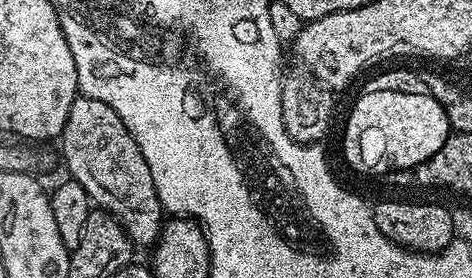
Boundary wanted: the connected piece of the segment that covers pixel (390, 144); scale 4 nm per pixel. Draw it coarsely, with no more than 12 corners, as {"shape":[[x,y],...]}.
{"shape":[[402,93],[358,97],[341,134],[358,173],[414,169],[452,134]]}

